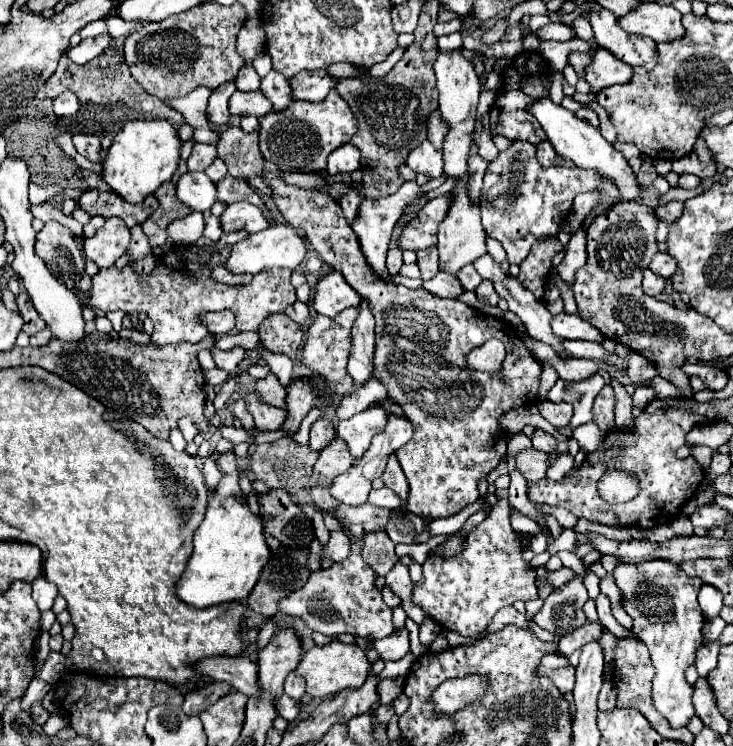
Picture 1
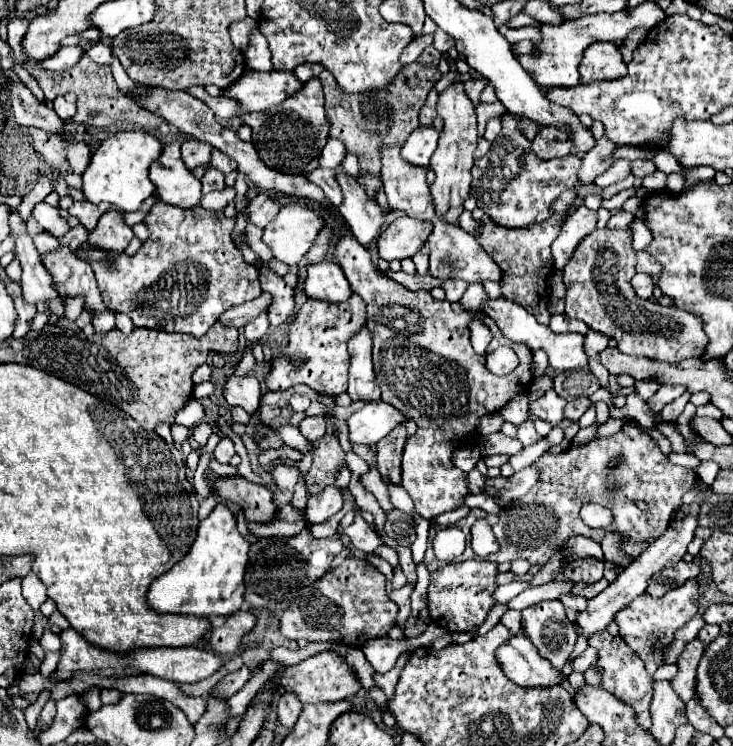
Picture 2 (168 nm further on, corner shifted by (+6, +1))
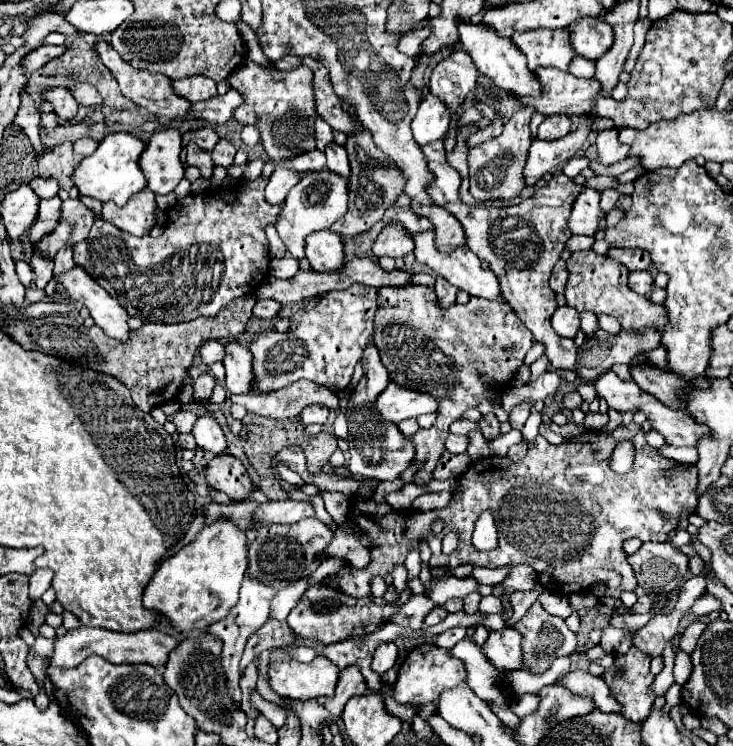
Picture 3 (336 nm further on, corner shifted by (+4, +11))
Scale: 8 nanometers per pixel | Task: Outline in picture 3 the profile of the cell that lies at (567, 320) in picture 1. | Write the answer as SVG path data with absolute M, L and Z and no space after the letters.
M564 305L558 307L556 313L552 315L552 329L560 335L560 337L568 337L574 339L576 333L580 331L580 315L576 309Z

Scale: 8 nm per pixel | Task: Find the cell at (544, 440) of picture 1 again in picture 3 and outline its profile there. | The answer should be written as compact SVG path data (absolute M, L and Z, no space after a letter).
M524 401L524 403L516 405L516 407L508 413L508 417L510 417L508 421L510 421L510 425L512 425L514 429L522 429L522 427L524 427L524 423L526 423L526 419L528 419L528 415L530 415L532 405L534 405L534 401Z

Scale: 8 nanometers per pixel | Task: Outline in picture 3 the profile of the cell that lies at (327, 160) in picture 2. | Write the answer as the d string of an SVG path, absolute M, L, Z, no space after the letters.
M322 119L314 121L314 139L316 139L316 149L318 151L322 151L332 141L332 129L328 127L326 121L322 121Z

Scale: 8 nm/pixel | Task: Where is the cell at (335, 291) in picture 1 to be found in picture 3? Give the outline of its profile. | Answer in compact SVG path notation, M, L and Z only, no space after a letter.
M320 231L308 235L306 257L314 271L338 271L344 265L342 241L336 231Z

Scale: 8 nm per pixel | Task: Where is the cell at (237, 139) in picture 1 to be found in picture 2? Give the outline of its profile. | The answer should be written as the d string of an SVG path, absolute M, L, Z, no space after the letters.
M212 149L212 159L210 159L210 163L212 163L212 167L216 167L216 169L222 171L222 173L230 173L230 171L236 169L236 163L234 163L226 153L222 153L222 151L218 151L218 149Z

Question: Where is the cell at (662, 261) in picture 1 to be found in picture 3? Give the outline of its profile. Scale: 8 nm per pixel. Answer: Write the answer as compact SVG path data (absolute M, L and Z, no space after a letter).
M610 249L606 253L606 257L620 261L630 271L644 271L652 263L650 257L648 257L648 251L642 251L642 249Z

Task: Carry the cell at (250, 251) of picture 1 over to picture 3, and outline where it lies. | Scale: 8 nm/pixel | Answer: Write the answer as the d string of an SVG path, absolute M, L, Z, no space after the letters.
M322 169L318 173L308 173L300 179L300 183L288 193L284 209L280 213L280 221L276 229L286 243L288 251L294 259L304 259L304 239L314 231L328 229L334 221L338 221L348 211L348 179L340 177L338 173L330 173Z

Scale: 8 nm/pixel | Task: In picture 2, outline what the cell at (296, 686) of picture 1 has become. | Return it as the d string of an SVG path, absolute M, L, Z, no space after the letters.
M286 691L286 693L280 695L276 711L278 711L278 721L284 727L292 729L294 723L296 723L296 719L298 719L298 715L300 715L300 711L302 711L302 703L300 703L300 699L294 693Z

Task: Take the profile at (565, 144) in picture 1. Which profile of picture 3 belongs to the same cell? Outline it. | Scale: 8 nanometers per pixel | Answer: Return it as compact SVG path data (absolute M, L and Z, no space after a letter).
M460 23L460 43L462 49L472 57L476 69L484 73L498 89L512 91L520 97L538 97L540 95L540 83L534 77L534 73L526 67L526 57L516 49L512 39L502 39L496 35L494 29L486 25L472 25L472 23Z

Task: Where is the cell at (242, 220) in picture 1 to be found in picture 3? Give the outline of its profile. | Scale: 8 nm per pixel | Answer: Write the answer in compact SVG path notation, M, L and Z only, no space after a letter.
M278 165L276 171L270 175L270 181L266 185L266 201L272 205L280 205L288 191L300 181L300 175L292 171L288 165Z

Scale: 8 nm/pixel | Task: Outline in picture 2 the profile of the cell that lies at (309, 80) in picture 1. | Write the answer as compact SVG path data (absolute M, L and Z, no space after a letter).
M252 71L248 75L242 75L238 83L226 87L224 95L238 99L242 103L240 111L244 115L252 111L266 111L286 101L302 87L304 83L294 75L294 71L272 71L272 73Z

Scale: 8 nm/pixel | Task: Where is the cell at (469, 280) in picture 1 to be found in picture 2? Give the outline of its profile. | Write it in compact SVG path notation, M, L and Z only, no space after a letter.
M448 279L442 283L442 289L446 291L448 301L460 301L464 291L468 289L468 283L462 283L462 279Z

